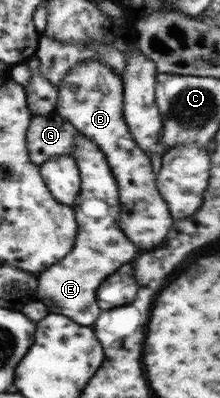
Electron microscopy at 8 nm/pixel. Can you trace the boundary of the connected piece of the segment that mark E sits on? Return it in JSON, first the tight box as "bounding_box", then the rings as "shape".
{"bounding_box":[36,133,138,327],"shape":[[[79,133],[76,152],[72,157],[78,165],[81,180],[80,194],[72,207],[78,222],[76,244],[64,260],[40,274],[36,296],[44,302],[50,314],[64,314],[76,324],[91,327],[103,311],[97,303],[96,288],[110,276],[110,272],[116,272],[122,264],[130,262],[136,256],[138,248],[120,230],[122,206],[118,200],[118,185],[104,152]]]}

